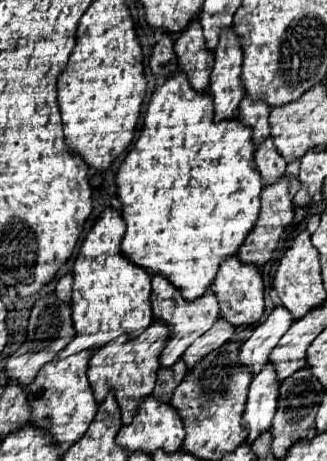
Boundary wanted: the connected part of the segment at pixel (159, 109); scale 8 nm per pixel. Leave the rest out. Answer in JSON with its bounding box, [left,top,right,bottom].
[116,71,262,301]

